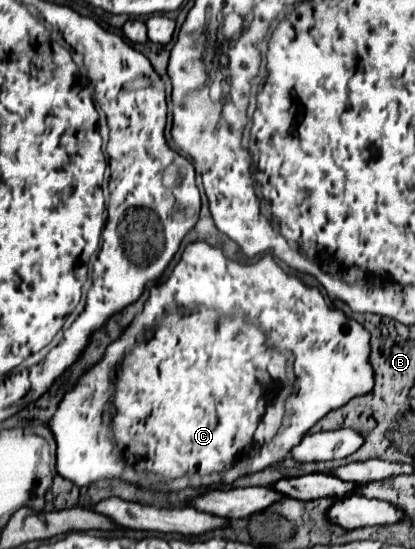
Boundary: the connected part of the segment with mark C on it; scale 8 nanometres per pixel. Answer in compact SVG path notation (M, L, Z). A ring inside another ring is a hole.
M190 242L184 248L180 262L174 266L170 276L162 284L150 288L150 296L144 302L142 312L130 322L126 330L122 330L122 334L112 344L108 344L104 358L96 366L88 368L88 372L84 372L78 378L74 388L70 388L58 402L56 412L48 420L48 428L56 440L56 470L62 478L74 482L76 486L90 486L100 480L120 478L130 484L150 488L156 484L154 476L160 476L166 482L174 480L170 486L164 486L164 490L232 484L242 476L250 476L266 470L268 466L282 464L286 458L290 458L292 448L300 444L300 440L308 434L308 430L326 412L342 408L352 398L372 392L372 388L374 388L374 370L370 364L370 332L356 320L346 318L342 310L328 306L318 288L304 284L304 280L296 274L284 272L270 254L262 256L254 264L240 264L228 260L220 248L214 248L206 242ZM242 316L254 316L254 320L268 332L270 340L280 352L292 352L294 374L298 382L290 398L288 398L290 390L282 392L282 386L276 388L276 384L286 382L284 370L280 378L274 378L268 372L268 368L282 368L280 362L282 354L278 354L268 344L266 334L256 322ZM112 378L114 378L112 402L116 412L114 418L110 420L110 426L106 426L102 422L102 412L108 402L108 390L112 386ZM284 400L288 400L288 420L286 412L282 420L274 420L272 406L282 404L286 410ZM108 428L112 432L110 436L114 444L110 438L104 436ZM270 438L274 442L268 444L264 452L248 456L248 452L262 448L266 442L270 442ZM226 470L228 474L224 476L212 474L212 472L222 474Z

